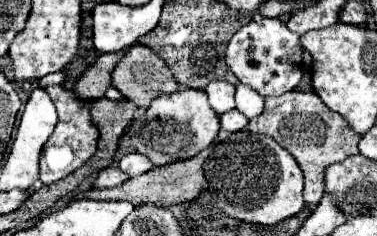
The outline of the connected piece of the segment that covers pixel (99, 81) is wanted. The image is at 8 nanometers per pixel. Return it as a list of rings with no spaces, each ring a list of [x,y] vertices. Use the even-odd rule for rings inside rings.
[[[126,51],[120,53],[104,53],[98,57],[98,61],[84,71],[84,75],[78,79],[74,93],[82,99],[100,99],[104,97],[106,89],[112,87],[112,71],[116,63],[124,57]]]

